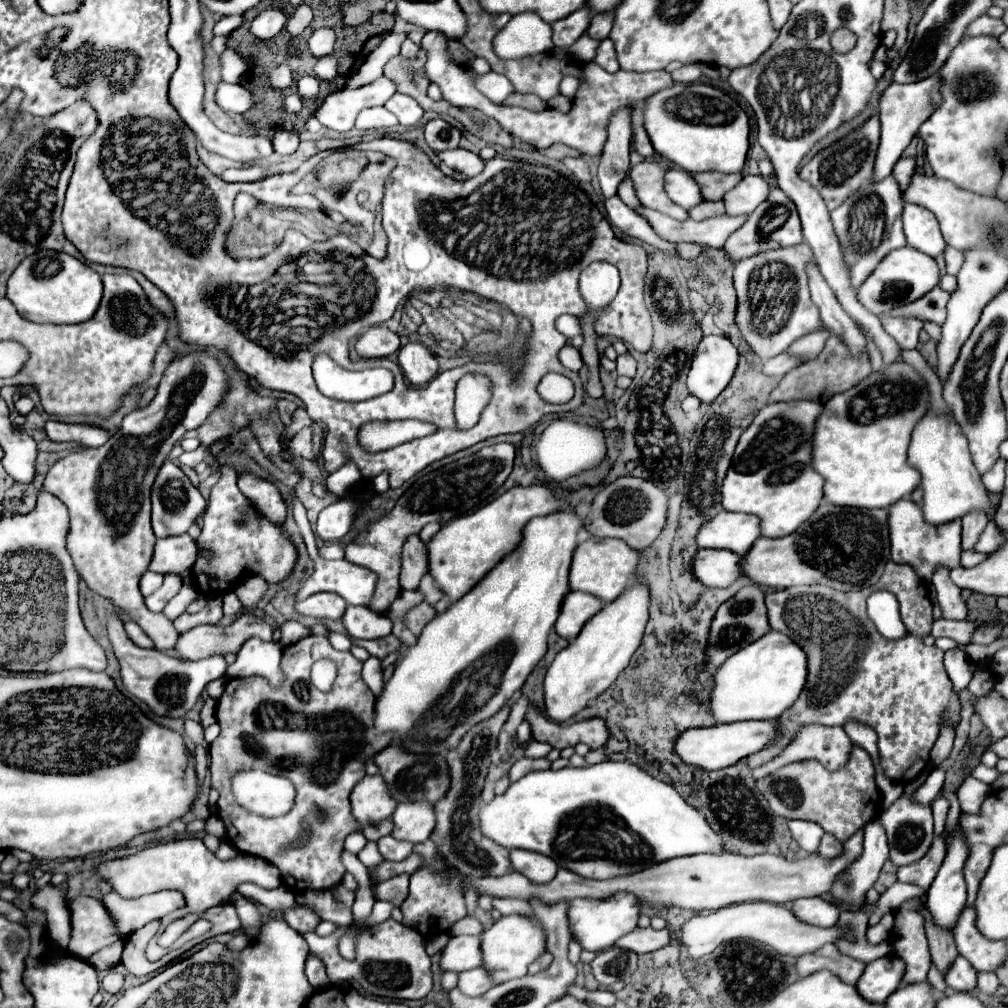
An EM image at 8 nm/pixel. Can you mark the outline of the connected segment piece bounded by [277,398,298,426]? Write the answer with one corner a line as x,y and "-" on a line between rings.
282,398
278,401
278,411
280,414
280,419
283,425
289,425
291,423
291,416
297,405
292,401
285,401
286,399

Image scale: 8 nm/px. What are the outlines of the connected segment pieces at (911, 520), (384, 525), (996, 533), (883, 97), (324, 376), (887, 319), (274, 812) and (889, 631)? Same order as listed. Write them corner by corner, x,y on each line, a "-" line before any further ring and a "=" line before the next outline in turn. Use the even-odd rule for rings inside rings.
902,498
888,508
888,530
890,530
890,554
894,562
908,564
922,580
930,580
932,572
938,564
948,568
960,566
960,532
962,520
952,520
952,524
932,526
924,520
922,506
912,502
910,498
=
494,444
486,446
474,456
462,458
458,462
446,464
440,470
434,470
422,478
418,478
396,502
396,506
376,522
370,522
368,528
360,534
360,540
354,540
346,546
346,556
350,556
352,564
370,568
378,580
376,590
370,600
370,610
382,614
390,608
390,604
400,594
398,574
400,574
400,552
402,544
410,534
418,534
428,522
448,522
460,514
474,512
486,498
490,498
508,478
514,464
514,446
512,444
=
990,520
988,522
988,526
984,528
984,532
980,534
980,540
976,542
976,552
984,552
984,554
988,554
988,552
994,552
1000,544
1002,544
1002,532
998,530
998,526
=
932,76
914,84
888,84
886,90
880,94
880,122
882,122
882,136
874,166
872,180
882,180
888,174
892,174
894,164
902,156
904,148
910,144
910,140
916,136
920,124
928,120
930,112
934,112
940,106
940,76
=
318,354
312,362
312,372
318,390
336,400
366,400
388,392
394,386
392,374
384,368
372,370
340,370
330,356
=
882,316
880,318
882,328
904,348
916,348
918,344
918,334
922,330
922,322
916,318
892,318
892,316
=
260,770
236,772
232,792
242,808
264,818
288,814
296,798
296,788
288,778
=
880,590
868,598
868,616
872,618
878,632
888,640
898,640
908,634
900,620
899,604
894,594

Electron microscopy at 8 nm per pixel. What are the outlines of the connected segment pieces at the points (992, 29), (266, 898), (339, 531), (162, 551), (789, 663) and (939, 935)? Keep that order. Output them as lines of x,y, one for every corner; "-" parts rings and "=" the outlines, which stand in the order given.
980,16
966,28
964,38
968,38
968,36
996,36
998,38
1000,34
1004,34
1004,30
1006,30
1006,26
1002,24
1002,20
996,20
990,16
=
238,884
236,892
242,894
244,898
258,902
258,904
264,904
270,910
288,910
288,908
298,906
294,894
284,886
274,888
274,890
264,890
264,888
254,886
254,884
=
342,498
340,502
330,504
318,516
316,534
322,540
338,540
338,538
342,538
350,530
356,510
358,510
358,502
354,498
=
190,534
168,536
168,538
156,540
150,570
160,572
160,574
176,572
184,578
192,572
194,562
196,562
196,542
194,542
194,538
190,538
=
768,630
760,640
736,652
714,674
710,712
718,722
772,720
798,698
806,684
806,656
786,634
=
922,908
922,912
926,916
926,936
928,936
928,944
930,944
932,962
944,974
948,970
948,964
952,960
956,960
956,954
958,954
954,938
950,932
942,932
942,930
934,928
930,922
930,914
924,908

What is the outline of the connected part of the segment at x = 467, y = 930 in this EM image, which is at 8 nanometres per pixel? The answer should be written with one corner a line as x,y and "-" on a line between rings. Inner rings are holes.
466,916
464,920
458,920
450,930
448,930
450,936
460,936
460,934
476,934
480,936
482,934
482,924
478,918
472,918
472,916

